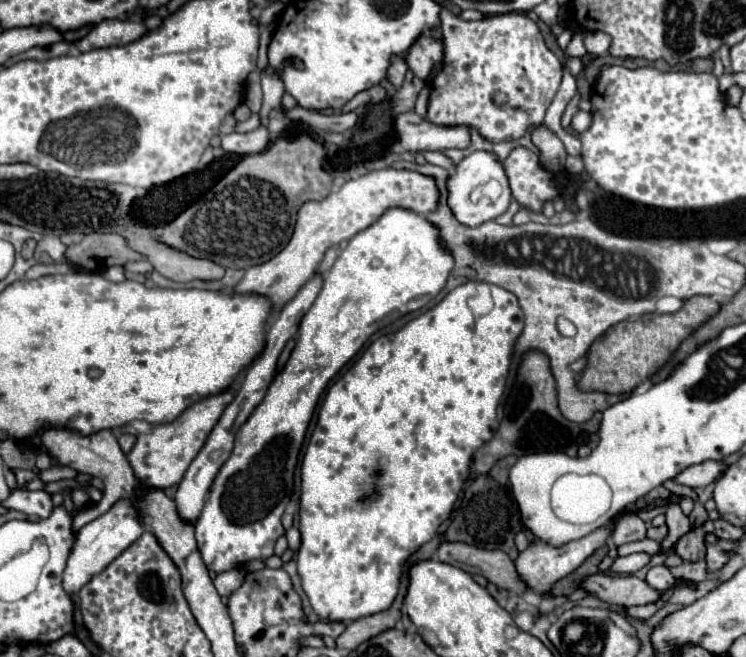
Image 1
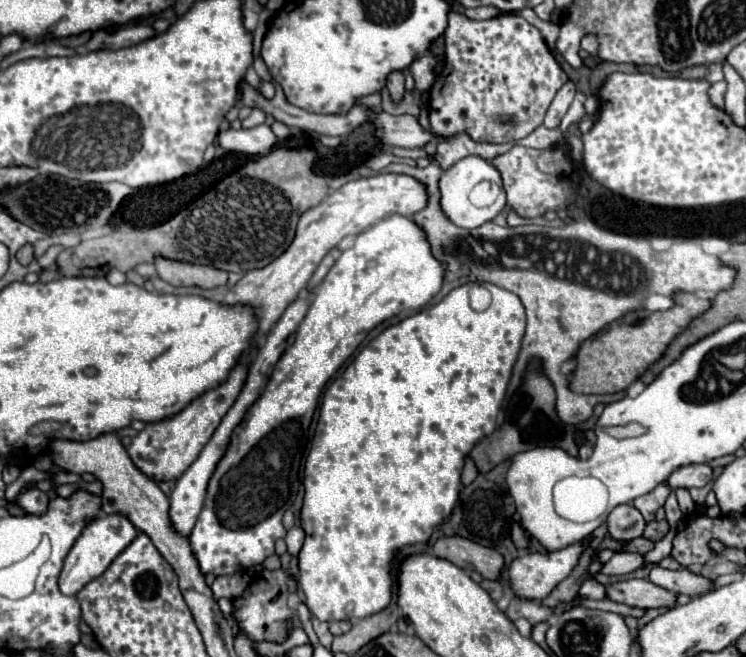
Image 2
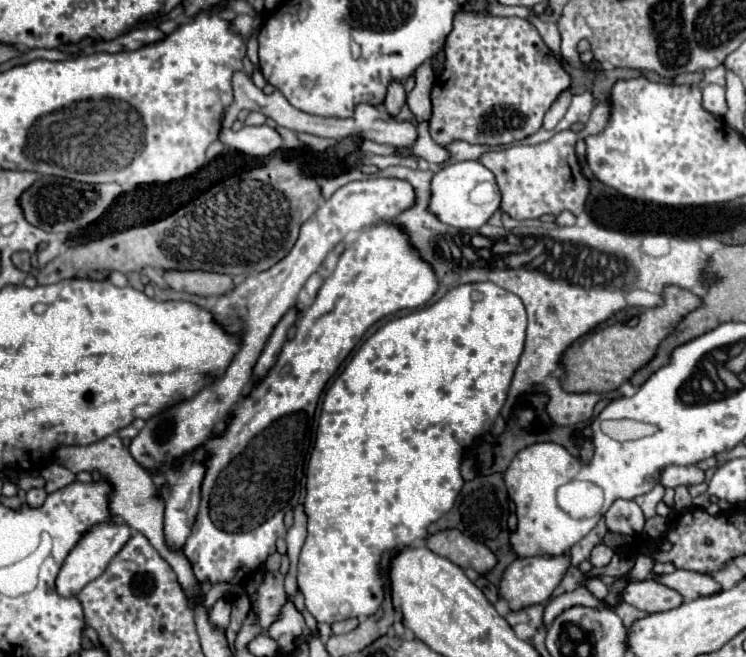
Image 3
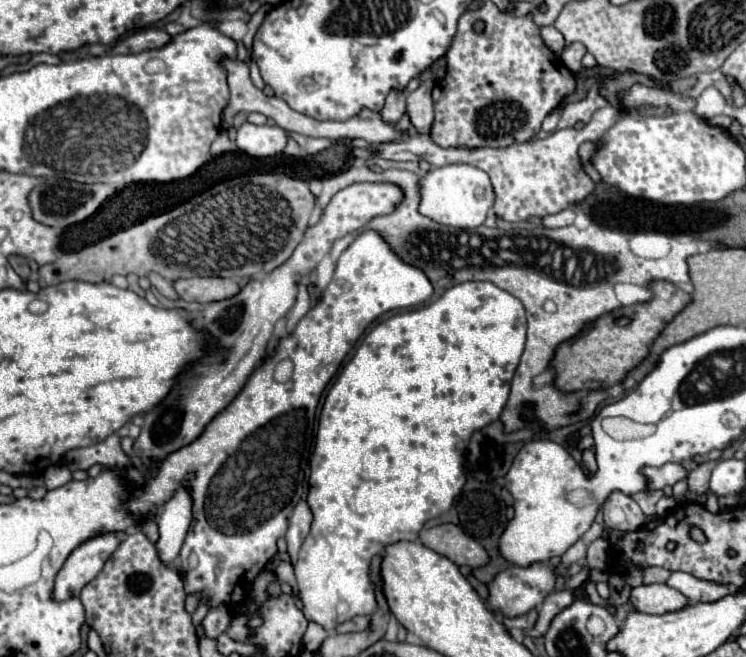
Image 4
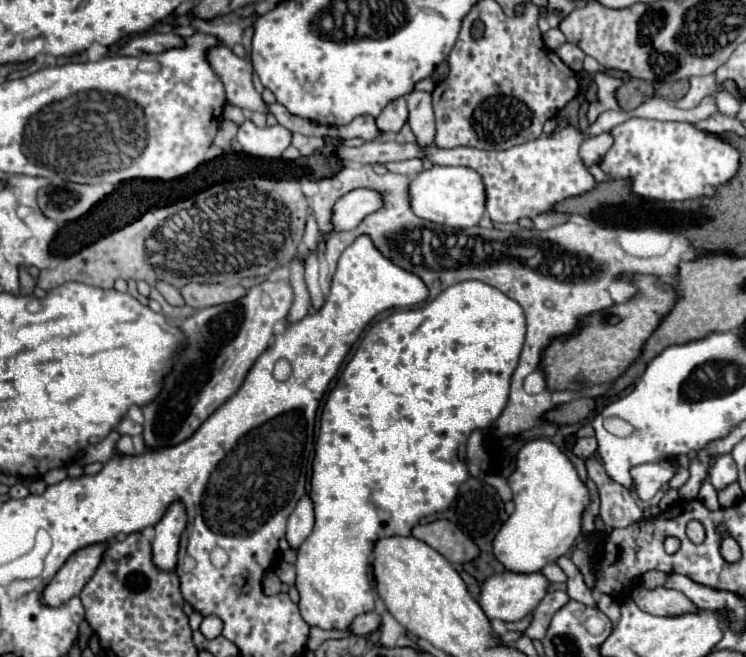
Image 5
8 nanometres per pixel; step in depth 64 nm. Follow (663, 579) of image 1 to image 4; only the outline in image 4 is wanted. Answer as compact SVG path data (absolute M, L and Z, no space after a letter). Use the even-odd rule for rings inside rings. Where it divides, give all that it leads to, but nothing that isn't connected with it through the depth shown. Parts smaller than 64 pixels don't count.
M672 572L672 576L666 580L670 588L676 588L682 592L690 602L696 600L720 600L720 596L726 596L730 590L724 584L700 580L688 572Z

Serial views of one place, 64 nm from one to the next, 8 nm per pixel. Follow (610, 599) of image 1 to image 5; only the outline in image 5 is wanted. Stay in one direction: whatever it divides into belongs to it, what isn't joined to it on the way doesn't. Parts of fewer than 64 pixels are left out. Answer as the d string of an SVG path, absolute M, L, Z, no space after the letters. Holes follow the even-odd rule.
M636 586L632 590L632 600L640 610L654 616L680 616L680 612L692 612L692 608L696 608L682 592L664 586L652 590Z

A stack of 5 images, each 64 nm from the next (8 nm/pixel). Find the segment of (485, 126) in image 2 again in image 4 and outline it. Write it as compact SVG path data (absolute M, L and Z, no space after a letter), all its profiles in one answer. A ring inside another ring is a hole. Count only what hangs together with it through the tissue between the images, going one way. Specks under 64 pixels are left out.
M484 2L478 10L468 10L458 20L458 30L446 52L446 76L434 86L434 124L430 138L442 146L470 148L506 148L516 142L528 142L540 132L542 120L568 96L576 82L572 72L544 44L540 28L530 16L508 16L492 2Z

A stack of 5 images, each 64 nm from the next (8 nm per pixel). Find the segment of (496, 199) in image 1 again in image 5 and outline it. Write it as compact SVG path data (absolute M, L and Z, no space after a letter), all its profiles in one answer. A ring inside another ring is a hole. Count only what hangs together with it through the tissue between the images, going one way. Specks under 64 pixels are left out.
M432 166L410 182L412 210L416 216L450 228L472 228L486 210L486 186L482 176L466 166Z

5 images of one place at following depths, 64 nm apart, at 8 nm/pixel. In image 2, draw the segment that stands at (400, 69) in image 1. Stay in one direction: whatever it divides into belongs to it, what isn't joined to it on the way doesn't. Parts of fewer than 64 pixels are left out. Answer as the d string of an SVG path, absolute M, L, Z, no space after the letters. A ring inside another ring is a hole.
M404 70L390 72L390 76L388 76L388 90L390 90L394 102L398 102L404 96Z

